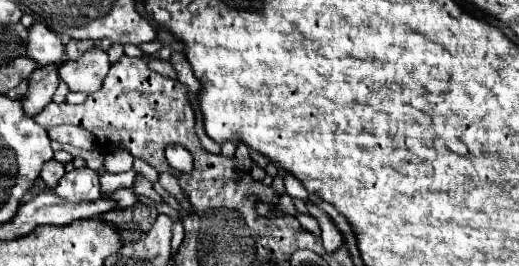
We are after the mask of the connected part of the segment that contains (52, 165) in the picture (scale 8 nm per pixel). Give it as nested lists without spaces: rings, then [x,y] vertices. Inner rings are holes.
[[[50,159],[44,167],[42,167],[42,173],[40,173],[40,177],[44,179],[44,183],[48,185],[48,187],[56,187],[56,183],[58,183],[58,179],[64,175],[64,165],[62,163],[58,163],[56,159]]]

